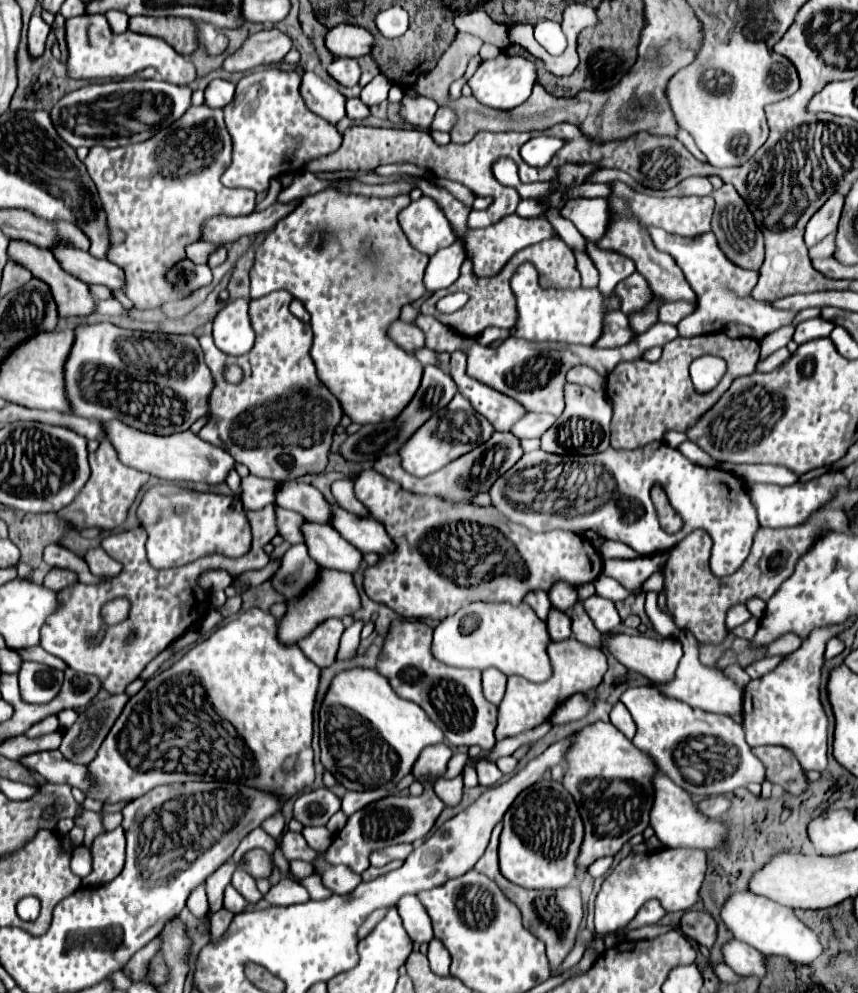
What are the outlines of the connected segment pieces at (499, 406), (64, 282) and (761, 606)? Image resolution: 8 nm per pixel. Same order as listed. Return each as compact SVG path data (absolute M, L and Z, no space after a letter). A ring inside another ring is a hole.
M454 351L450 359L450 375L458 385L458 391L472 403L480 415L484 415L496 431L510 431L510 427L522 419L528 411L516 403L516 399L492 389L482 383L474 383L472 377L466 375L466 353Z
M10 241L8 245L8 257L26 267L36 279L44 281L50 289L52 289L52 297L58 305L58 315L60 317L72 317L72 315L90 315L94 311L94 297L88 291L88 285L82 283L80 279L68 275L64 269L60 269L60 265L56 263L54 255L50 255L48 251L42 251L40 247L32 245L32 243L24 243L24 241Z
M752 597L752 599L748 599L748 601L746 601L746 607L748 607L748 611L752 613L752 617L762 619L764 609L766 609L766 603L764 603L762 599L758 599L758 597Z

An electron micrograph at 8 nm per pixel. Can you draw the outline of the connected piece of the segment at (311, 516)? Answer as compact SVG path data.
M280 481L276 487L276 505L300 513L306 521L330 523L330 503L308 483Z

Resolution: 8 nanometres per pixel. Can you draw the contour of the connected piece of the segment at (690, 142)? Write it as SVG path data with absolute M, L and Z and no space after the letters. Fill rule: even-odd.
M678 129L678 135L676 135L676 137L678 137L678 139L684 143L686 149L688 149L688 151L690 151L694 157L701 161L707 162L705 155L697 148L694 139L692 139L692 137L690 137L690 135L688 135L684 129Z

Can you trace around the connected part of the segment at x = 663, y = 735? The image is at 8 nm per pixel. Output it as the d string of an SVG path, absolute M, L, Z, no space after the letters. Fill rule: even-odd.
M654 687L626 689L620 701L638 727L632 743L652 757L654 765L690 795L728 795L738 787L746 787L748 781L764 781L764 765L752 755L744 741L742 725L732 723L726 715L692 709L682 701L660 695ZM686 775L692 775L694 781Z

